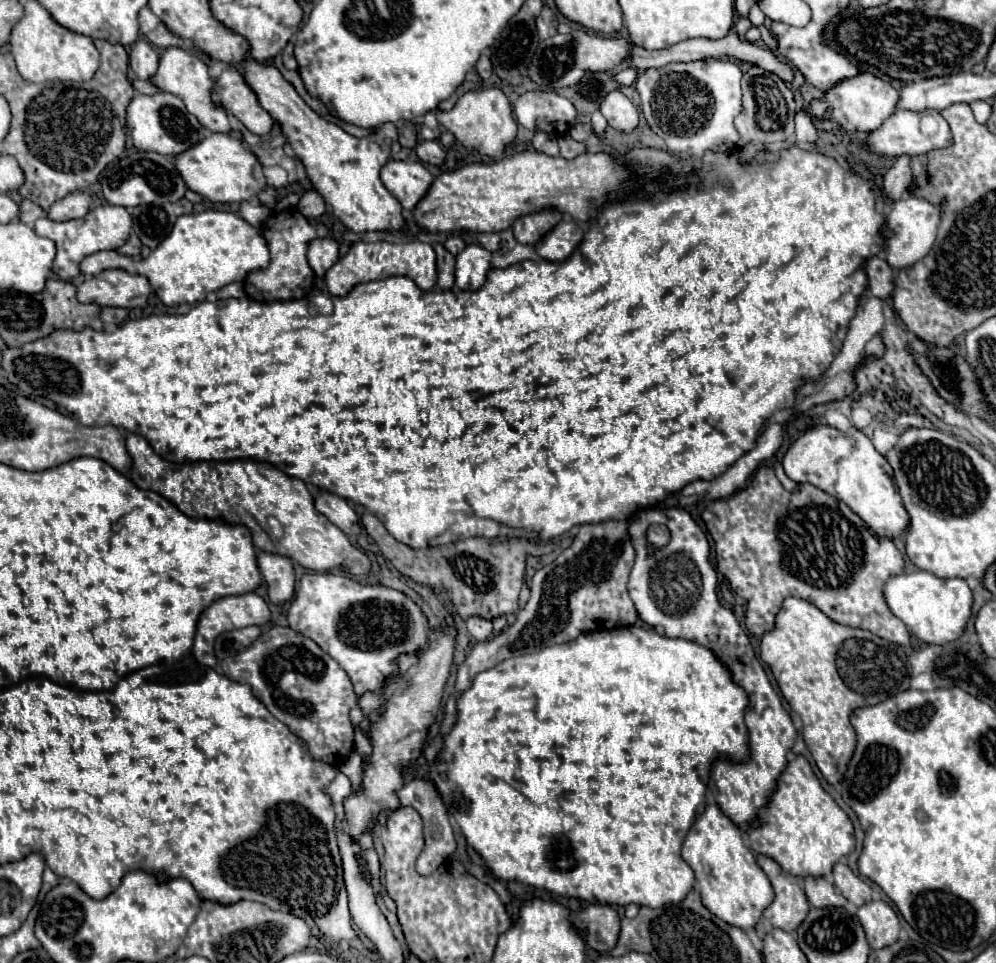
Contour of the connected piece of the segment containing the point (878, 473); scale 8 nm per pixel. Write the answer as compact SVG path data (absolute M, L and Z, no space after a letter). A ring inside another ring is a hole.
M815 426L791 444L783 456L783 468L791 480L799 484L809 482L823 492L829 492L833 498L849 504L849 508L857 512L857 516L861 516L861 520L865 520L877 536L895 540L909 528L909 514L897 492L893 468L857 428L849 428L843 434L831 426Z

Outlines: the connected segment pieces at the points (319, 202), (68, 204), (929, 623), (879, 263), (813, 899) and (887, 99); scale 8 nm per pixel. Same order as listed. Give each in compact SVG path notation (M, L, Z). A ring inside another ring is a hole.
M309 190L309 192L305 192L301 196L301 200L297 204L297 210L303 216L309 216L309 220L317 220L325 212L325 202L323 202L323 198L315 190Z
M73 192L57 202L51 204L51 208L47 210L47 218L53 222L67 222L67 220L75 220L87 214L87 208L91 204L91 196L87 192Z
M917 570L903 572L899 576L891 576L885 584L885 600L891 612L903 620L913 636L917 636L925 644L947 644L957 640L969 618L973 606L973 592L961 578L941 580L935 574Z
M879 256L867 260L867 276L869 276L869 292L877 298L891 298L893 294L893 268Z
M811 876L805 878L803 880L803 890L807 894L809 904L815 906L815 908L829 908L829 906L843 908L843 906L847 906L847 900L825 878L811 878Z
M857 74L835 84L823 100L815 100L811 104L811 114L815 114L819 120L825 120L827 116L849 132L873 132L897 110L897 100L899 92L889 82L883 82L873 74Z

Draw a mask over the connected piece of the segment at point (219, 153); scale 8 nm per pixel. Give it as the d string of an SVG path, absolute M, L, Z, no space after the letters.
M211 134L209 138L201 140L201 144L195 144L193 148L173 156L173 160L177 164L177 172L181 172L181 178L185 180L185 186L201 194L209 202L245 202L257 196L267 186L261 162L229 134Z

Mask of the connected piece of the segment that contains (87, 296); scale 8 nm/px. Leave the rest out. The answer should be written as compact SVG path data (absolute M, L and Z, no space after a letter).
M113 268L95 276L87 276L77 288L77 300L83 304L95 302L99 306L139 308L147 302L149 292L151 286L145 276Z

